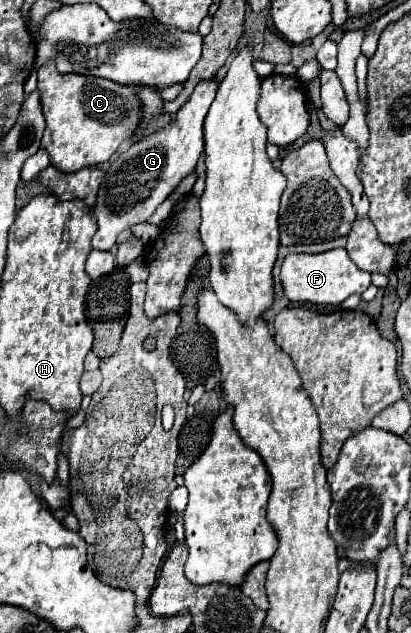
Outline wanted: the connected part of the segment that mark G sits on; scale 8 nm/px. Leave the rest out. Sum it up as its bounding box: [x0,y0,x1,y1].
[93,77,219,249]

